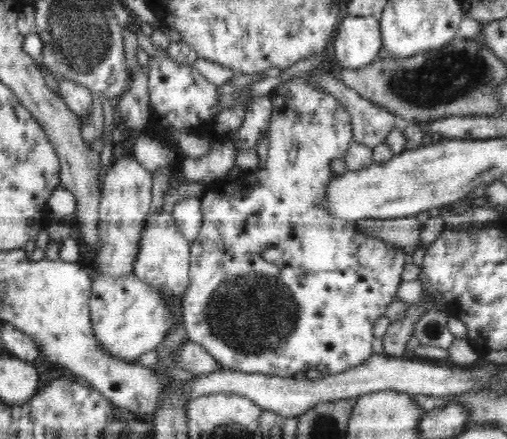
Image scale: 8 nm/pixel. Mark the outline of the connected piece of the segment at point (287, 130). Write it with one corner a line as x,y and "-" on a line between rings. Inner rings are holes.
314,70
308,76
290,78
288,82
280,83
268,96
272,103
272,112
269,120
269,146
265,166
260,170
244,172
240,176
239,183
235,185
214,186
206,190
201,198
202,228
195,240
191,242
189,268
191,282
183,294
181,317
187,331
187,338
206,349
206,352
211,354
224,369
294,377
297,372
305,373
307,370
318,370
323,375
340,374
364,364
373,355
374,323
381,316
385,316
385,308
397,298
397,288
402,281
403,268
410,261
410,256
405,252
383,240
360,233
354,221
350,223
336,221
324,209
325,190
334,176
330,162
345,156
349,149
348,145
353,139
353,130
350,115
340,101
311,82
311,79
322,73
321,70
-
269,246
282,248
280,262
268,262
262,257
262,252

